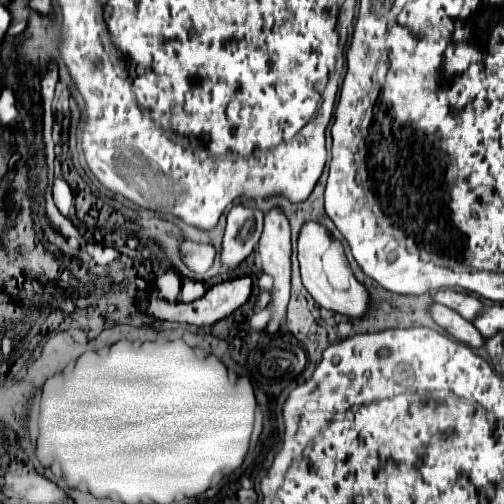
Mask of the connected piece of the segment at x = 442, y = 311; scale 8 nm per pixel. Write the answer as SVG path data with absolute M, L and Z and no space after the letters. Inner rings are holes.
M433 304L431 314L433 314L433 320L447 334L451 334L455 340L459 340L471 348L483 348L485 346L485 338L481 336L481 332L477 328L473 328L471 322L467 322L463 316L459 316L451 308L445 308L441 304Z

